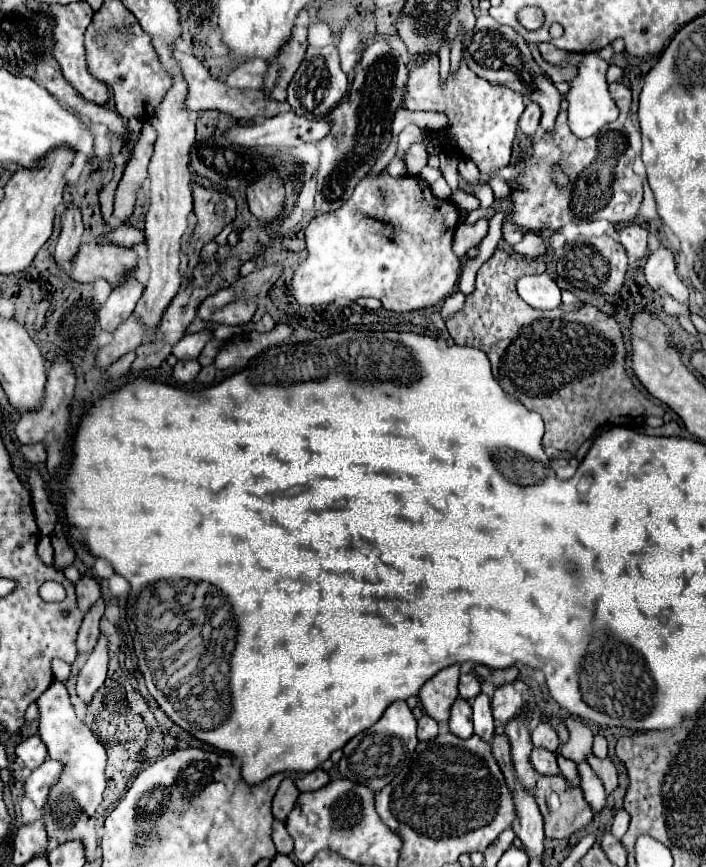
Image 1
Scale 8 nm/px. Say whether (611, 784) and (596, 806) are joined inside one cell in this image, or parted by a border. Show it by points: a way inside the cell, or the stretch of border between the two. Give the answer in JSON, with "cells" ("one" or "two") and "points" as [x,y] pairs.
{"cells":"two","points":[[587,761],[593,772],[601,779],[603,788],[608,795]]}

